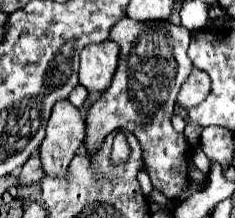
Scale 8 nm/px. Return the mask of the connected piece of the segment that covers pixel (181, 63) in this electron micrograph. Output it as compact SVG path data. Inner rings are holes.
M125 16L111 30L111 38L121 46L119 66L109 90L105 90L101 98L89 108L85 118L85 150L89 156L95 156L109 132L129 130L141 144L143 168L147 170L153 188L163 192L167 198L181 202L191 192L203 190L209 184L209 176L199 172L191 162L187 138L175 132L171 126L177 92L193 70L193 64L187 56L191 32L183 26L171 24L169 20L135 22Z

